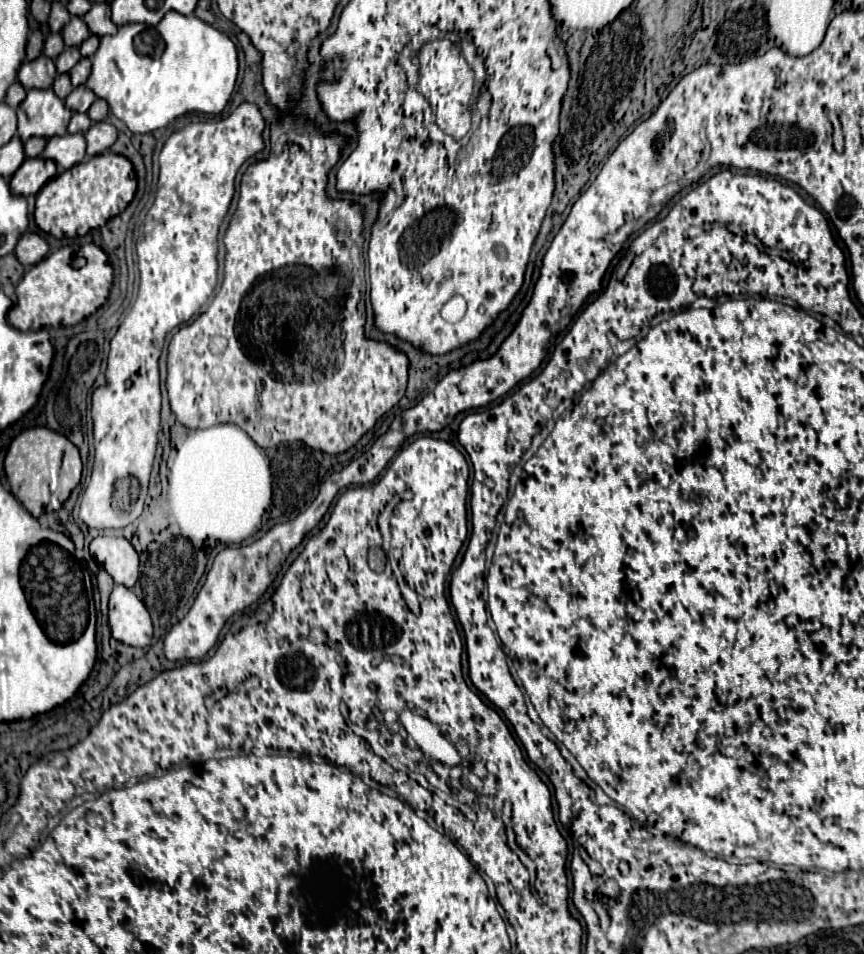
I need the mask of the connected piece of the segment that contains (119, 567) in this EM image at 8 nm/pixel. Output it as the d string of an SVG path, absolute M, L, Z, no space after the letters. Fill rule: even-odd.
M97 536L89 544L89 552L107 570L117 584L133 588L139 576L139 556L123 536Z

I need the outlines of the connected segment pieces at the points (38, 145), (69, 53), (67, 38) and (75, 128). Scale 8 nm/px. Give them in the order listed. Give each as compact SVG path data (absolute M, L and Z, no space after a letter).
M31 138L25 142L25 152L27 152L27 158L37 158L41 156L45 148L45 140L43 138Z
M65 48L57 58L55 58L55 66L57 66L57 72L59 74L65 74L69 72L77 62L81 60L81 54L79 54L79 48Z
M73 16L73 18L69 20L69 24L63 26L61 36L63 36L65 46L81 46L81 42L85 42L85 40L91 36L91 32L89 32L87 24L85 24L81 18Z
M73 114L71 122L69 122L69 134L87 132L89 126L91 126L91 118L87 114Z

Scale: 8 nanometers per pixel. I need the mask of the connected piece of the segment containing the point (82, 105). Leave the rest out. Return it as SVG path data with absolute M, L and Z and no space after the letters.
M77 86L73 88L73 92L65 98L65 104L67 108L71 108L73 112L87 112L89 106L95 102L95 92L91 92L89 88L85 86Z

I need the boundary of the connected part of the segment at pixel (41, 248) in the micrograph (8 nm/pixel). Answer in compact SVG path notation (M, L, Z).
M37 232L23 234L15 246L15 256L25 268L35 266L39 260L45 258L47 252L49 252L49 246Z

